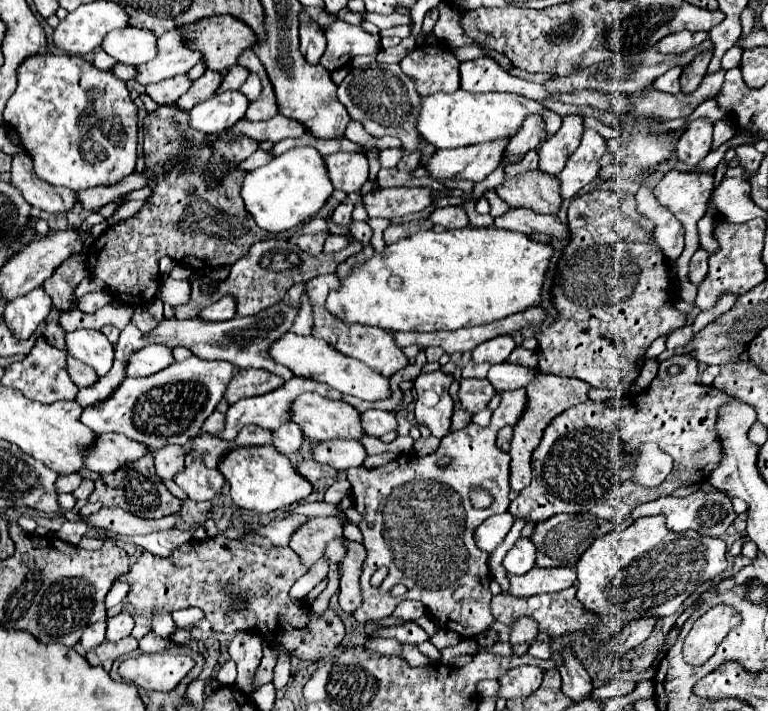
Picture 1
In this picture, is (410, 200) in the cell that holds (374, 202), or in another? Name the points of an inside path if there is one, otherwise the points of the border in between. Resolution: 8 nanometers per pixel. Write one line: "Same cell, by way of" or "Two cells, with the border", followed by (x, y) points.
Same cell, by way of (392, 193)

